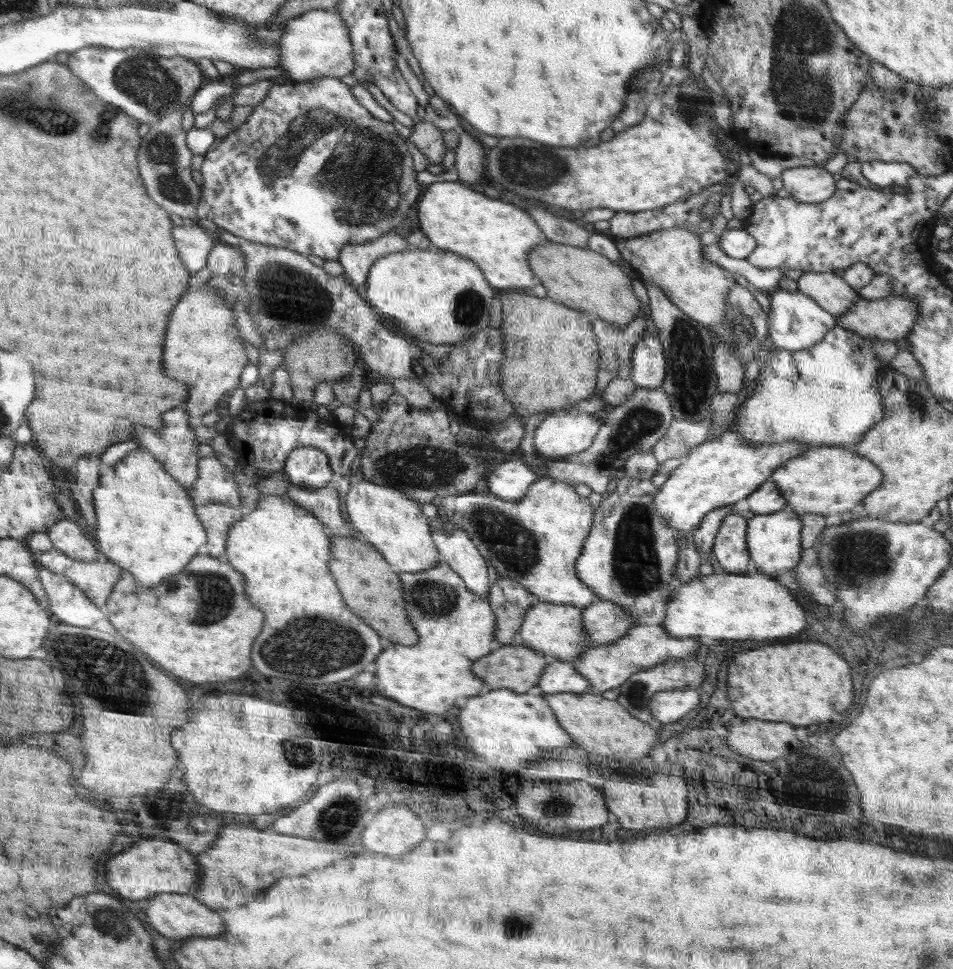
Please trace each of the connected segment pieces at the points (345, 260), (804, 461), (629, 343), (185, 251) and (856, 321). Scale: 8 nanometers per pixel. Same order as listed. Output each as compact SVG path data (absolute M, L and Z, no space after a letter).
M393 231L392 234L385 234L375 240L366 241L364 244L345 246L338 257L338 261L344 269L344 277L362 294L367 285L367 278L370 276L371 266L379 258L409 248L410 243L407 239Z
M815 446L787 460L770 477L794 513L827 516L852 511L868 492L881 486L883 472L865 456L850 452L843 446Z
M634 317L630 324L613 328L600 318L592 319L592 331L598 339L600 366L595 394L602 396L606 385L615 378L629 378L632 370L632 353L635 344L649 330L642 317Z
M197 222L189 227L176 225L172 227L171 234L179 249L180 261L186 267L188 274L195 276L199 270L204 268L208 253L218 242L217 237Z
M894 295L879 300L860 299L854 306L848 308L846 314L837 317L836 325L858 334L864 340L896 341L909 335L918 314L920 314L920 305L911 296L898 297L898 295Z

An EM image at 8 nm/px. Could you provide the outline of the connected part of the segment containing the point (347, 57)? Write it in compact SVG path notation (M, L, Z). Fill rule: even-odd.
M332 9L310 10L284 24L284 34L279 38L279 63L290 80L306 82L320 77L340 78L356 70L350 30L343 18Z

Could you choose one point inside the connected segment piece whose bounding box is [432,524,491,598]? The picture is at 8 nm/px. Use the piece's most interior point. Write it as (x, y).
(459, 552)

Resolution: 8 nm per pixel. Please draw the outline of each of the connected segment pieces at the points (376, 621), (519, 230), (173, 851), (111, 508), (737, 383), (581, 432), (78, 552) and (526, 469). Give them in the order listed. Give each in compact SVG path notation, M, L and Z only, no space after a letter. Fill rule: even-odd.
M332 537L332 574L336 574L336 582L340 582L340 590L344 590L344 598L348 598L348 606L368 622L368 626L376 626L384 638L392 642L404 642L404 646L412 646L418 642L418 633L407 619L402 585L398 572L390 570L390 563L372 544L354 537Z
M453 177L439 178L426 188L417 208L419 230L428 237L432 247L471 258L496 289L532 289L541 284L527 256L535 246L548 240L527 211L503 199L492 199L483 192L476 192Z
M146 840L108 860L104 877L112 894L130 901L140 901L160 893L192 894L200 880L198 872L200 868L196 866L196 858L182 846L166 840Z
M145 448L134 449L114 466L102 467L102 480L94 491L95 503L95 538L100 552L110 562L127 570L140 586L150 588L158 586L164 580L182 573L189 562L197 555L198 548L206 544L206 531L195 513L194 502L188 490L164 470L163 463L158 462Z
M718 342L718 348L714 350L714 369L718 392L743 393L746 385L744 368L734 352L721 342Z
M552 412L535 430L534 448L543 462L578 454L592 445L602 423L603 414Z
M64 518L56 522L48 530L47 535L53 542L53 548L67 554L70 558L82 562L97 561L98 550L86 538L84 530L80 530L80 526L74 524L74 520Z
M503 459L492 474L488 474L488 492L504 500L516 500L522 498L540 478L541 472L532 471L531 466L526 465L524 460Z

